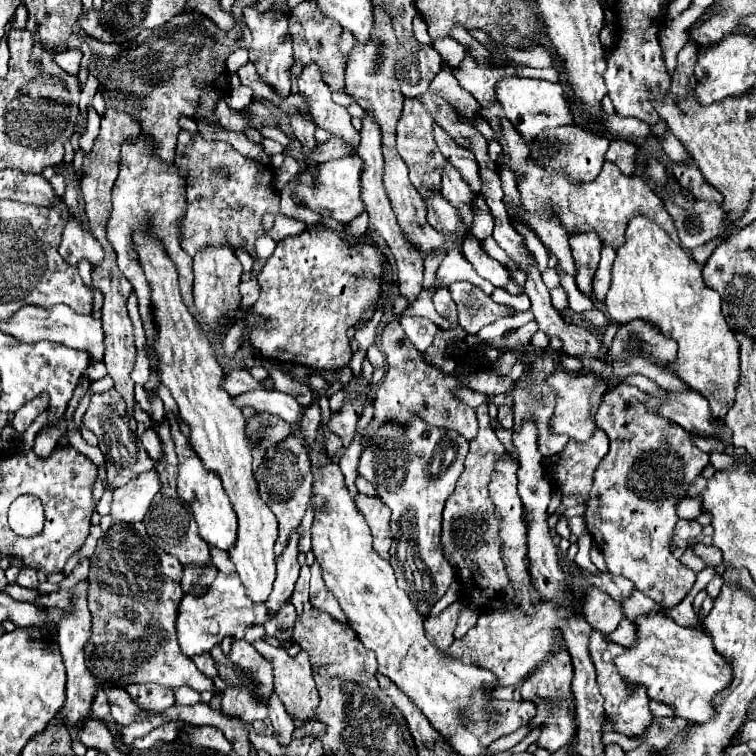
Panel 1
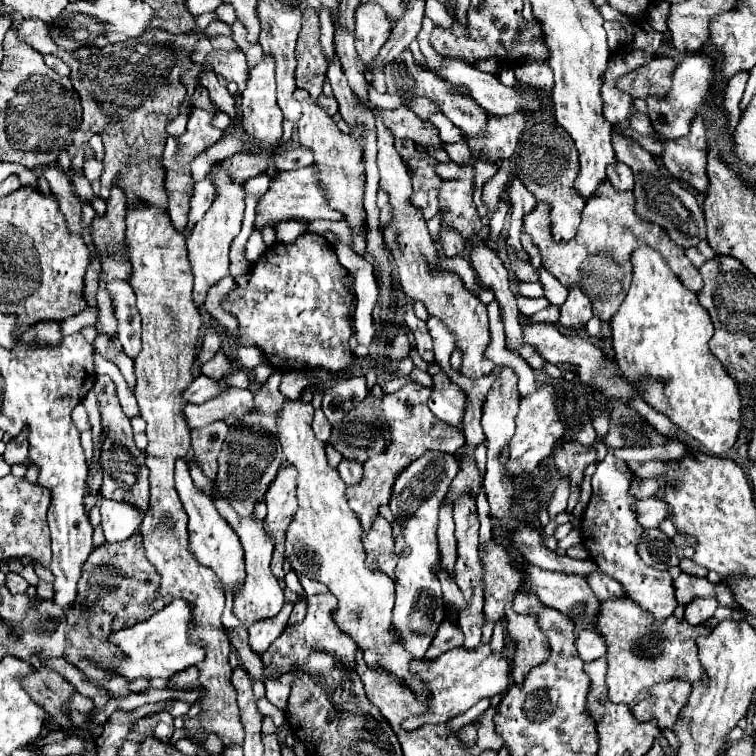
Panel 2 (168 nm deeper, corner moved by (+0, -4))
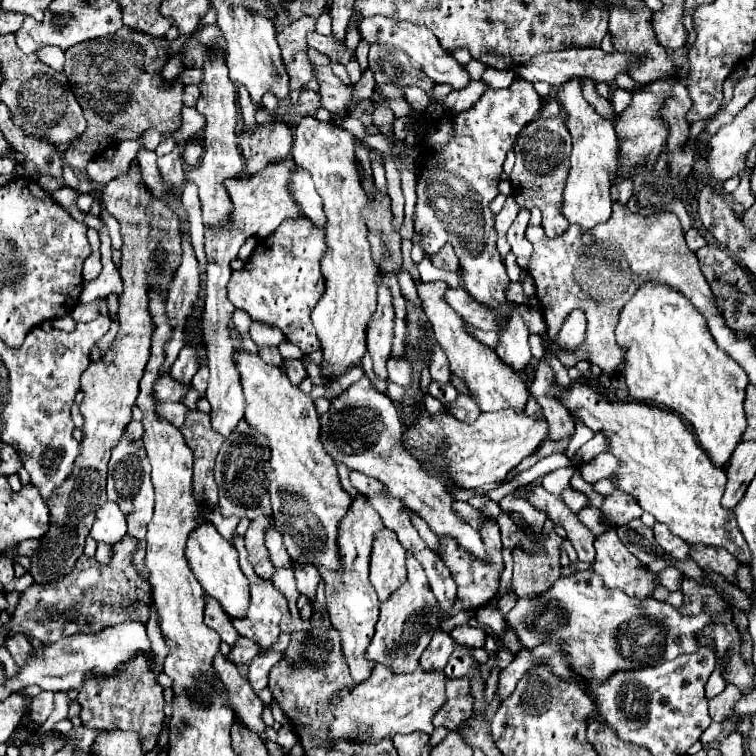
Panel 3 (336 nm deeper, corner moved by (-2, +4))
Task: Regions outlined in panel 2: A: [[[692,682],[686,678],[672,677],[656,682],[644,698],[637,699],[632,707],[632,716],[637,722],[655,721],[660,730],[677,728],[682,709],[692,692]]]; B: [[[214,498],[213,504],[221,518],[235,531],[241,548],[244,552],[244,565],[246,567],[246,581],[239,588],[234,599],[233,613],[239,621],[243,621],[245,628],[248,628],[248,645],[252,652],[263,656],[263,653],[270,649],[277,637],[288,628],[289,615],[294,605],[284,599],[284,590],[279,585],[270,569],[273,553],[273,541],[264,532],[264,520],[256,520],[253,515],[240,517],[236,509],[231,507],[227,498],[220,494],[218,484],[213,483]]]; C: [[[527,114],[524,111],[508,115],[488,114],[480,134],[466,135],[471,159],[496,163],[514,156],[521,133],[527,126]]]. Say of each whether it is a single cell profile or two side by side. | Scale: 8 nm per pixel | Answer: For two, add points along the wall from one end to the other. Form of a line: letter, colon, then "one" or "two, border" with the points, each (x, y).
A: one
B: two, border (286, 602), (271, 619), (258, 620), (248, 628)
C: one

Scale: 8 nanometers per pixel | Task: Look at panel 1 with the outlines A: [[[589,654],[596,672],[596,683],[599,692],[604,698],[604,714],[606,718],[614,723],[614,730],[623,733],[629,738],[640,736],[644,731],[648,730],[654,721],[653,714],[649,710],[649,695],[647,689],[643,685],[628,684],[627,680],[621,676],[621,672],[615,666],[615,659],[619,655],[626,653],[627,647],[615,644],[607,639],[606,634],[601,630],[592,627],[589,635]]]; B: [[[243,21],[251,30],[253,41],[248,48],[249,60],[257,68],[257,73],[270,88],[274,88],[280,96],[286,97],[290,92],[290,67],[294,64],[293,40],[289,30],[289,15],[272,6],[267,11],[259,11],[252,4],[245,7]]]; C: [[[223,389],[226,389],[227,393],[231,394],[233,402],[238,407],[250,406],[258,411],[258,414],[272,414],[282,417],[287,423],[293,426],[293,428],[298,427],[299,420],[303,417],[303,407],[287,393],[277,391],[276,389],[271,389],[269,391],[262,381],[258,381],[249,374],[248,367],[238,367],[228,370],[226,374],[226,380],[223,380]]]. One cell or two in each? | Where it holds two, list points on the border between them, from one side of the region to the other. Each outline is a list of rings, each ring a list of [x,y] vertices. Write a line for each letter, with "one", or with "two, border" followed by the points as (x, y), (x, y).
A: one
B: one
C: two, border (266, 389), (242, 392), (233, 398)

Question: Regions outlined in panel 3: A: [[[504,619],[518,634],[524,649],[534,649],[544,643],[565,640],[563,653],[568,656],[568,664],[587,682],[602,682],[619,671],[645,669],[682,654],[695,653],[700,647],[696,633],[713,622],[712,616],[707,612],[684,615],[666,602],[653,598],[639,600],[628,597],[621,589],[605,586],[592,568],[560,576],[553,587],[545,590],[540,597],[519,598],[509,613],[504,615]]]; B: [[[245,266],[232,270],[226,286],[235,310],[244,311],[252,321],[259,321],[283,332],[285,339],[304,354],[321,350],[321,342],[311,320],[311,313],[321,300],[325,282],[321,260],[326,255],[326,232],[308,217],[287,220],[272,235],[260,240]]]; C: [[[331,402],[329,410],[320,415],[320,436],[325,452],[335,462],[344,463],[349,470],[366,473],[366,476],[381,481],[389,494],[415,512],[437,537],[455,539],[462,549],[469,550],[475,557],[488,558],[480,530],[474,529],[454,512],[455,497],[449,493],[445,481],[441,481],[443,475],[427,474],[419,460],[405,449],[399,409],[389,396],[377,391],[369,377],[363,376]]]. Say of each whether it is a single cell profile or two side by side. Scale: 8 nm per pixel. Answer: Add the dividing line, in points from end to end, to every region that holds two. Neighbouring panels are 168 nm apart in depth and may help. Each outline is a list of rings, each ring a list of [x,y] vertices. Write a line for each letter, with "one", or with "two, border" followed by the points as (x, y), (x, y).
A: one
B: one
C: one

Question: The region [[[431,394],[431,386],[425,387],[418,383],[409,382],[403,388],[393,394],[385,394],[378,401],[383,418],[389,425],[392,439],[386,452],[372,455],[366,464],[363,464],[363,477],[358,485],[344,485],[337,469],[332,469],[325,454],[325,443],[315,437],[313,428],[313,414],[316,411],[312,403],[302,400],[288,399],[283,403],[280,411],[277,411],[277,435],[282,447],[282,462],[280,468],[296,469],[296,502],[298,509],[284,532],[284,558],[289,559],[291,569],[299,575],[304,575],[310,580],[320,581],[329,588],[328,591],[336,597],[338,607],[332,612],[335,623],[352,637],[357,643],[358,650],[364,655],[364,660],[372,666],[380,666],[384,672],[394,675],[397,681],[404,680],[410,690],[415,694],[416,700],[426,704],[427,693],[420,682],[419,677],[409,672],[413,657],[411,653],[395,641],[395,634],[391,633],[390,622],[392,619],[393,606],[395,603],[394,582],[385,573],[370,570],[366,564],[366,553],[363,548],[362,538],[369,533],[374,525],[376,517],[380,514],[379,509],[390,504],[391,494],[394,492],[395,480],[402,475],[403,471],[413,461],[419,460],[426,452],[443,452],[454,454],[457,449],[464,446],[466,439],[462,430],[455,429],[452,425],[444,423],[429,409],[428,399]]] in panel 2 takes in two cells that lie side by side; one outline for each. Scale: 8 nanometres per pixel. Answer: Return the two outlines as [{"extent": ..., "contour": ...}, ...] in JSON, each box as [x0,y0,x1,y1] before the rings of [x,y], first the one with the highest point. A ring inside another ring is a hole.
[{"extent":[346,382,466,536],"contour":[[[409,382],[403,388],[393,394],[385,394],[378,401],[383,418],[389,425],[392,439],[386,452],[372,455],[366,464],[363,464],[363,477],[358,485],[350,485],[346,488],[346,498],[359,518],[362,536],[369,533],[374,525],[379,509],[390,504],[391,494],[394,492],[395,480],[413,461],[419,460],[426,452],[443,452],[454,454],[457,449],[464,446],[466,439],[462,430],[455,429],[452,425],[444,423],[429,409],[428,399],[431,394],[431,386],[425,387],[418,383]]]},{"extent":[277,399,427,704],"contour":[[[288,399],[283,403],[280,411],[277,411],[277,435],[282,447],[282,462],[280,468],[296,469],[296,502],[298,509],[284,532],[284,558],[289,559],[291,569],[299,575],[304,575],[310,580],[320,581],[329,588],[328,591],[336,597],[338,607],[332,612],[335,623],[352,637],[357,643],[358,650],[364,655],[364,660],[372,666],[380,666],[384,672],[394,675],[397,681],[404,680],[408,683],[410,690],[415,694],[416,700],[421,704],[426,704],[427,693],[420,682],[419,677],[413,676],[409,672],[409,667],[413,657],[411,653],[395,641],[395,634],[391,633],[390,622],[392,619],[393,606],[395,603],[394,582],[385,573],[370,570],[366,564],[365,548],[362,544],[362,531],[359,518],[349,507],[346,498],[346,488],[337,469],[332,469],[325,454],[325,443],[315,437],[313,428],[313,414],[316,411],[312,403],[305,403],[302,400]]]}]

